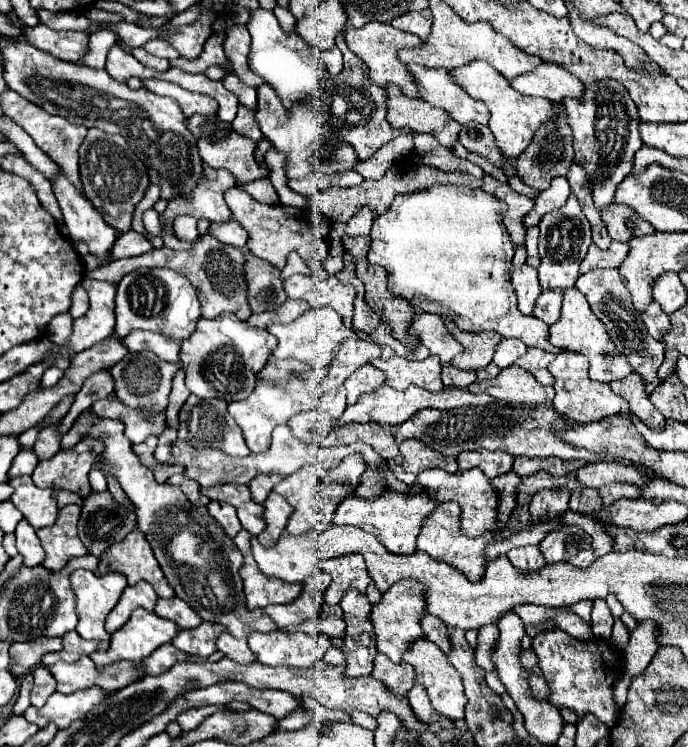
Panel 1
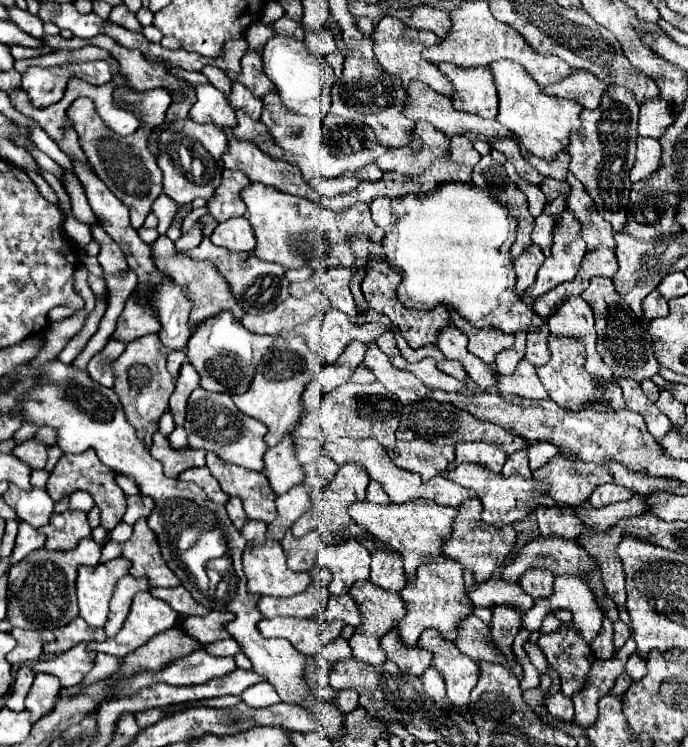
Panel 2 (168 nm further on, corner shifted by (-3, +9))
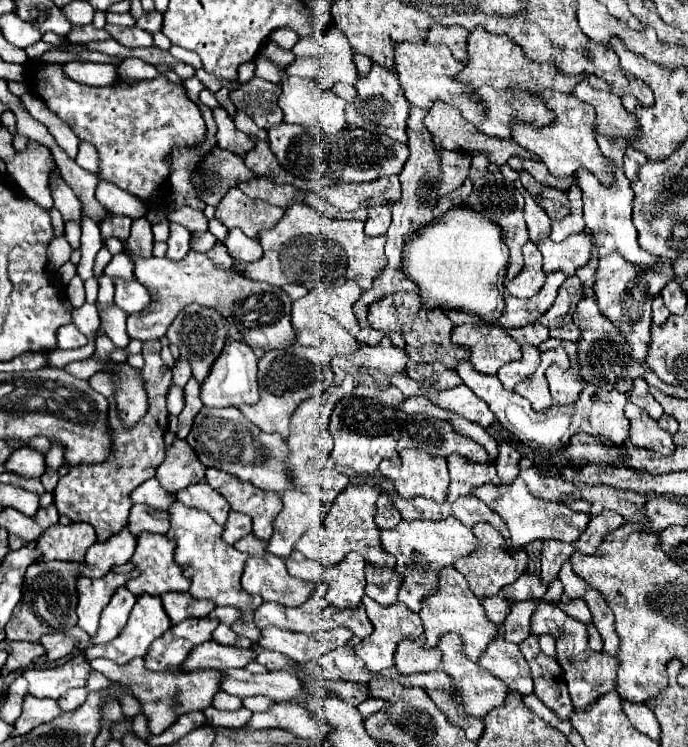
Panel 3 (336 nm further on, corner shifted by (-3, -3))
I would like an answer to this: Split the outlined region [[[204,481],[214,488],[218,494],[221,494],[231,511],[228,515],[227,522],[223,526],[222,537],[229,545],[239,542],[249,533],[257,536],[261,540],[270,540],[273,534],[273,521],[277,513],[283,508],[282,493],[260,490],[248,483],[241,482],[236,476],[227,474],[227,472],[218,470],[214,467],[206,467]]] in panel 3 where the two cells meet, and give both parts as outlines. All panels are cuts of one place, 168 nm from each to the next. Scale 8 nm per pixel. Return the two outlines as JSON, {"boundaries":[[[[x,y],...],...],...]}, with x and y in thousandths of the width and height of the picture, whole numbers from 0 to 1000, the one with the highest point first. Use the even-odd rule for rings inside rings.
{"boundaries":[[[[299,625],[297,644],[330,669],[336,684],[365,692],[368,716],[394,722],[398,693],[411,680],[410,660],[378,656],[311,625]]],[[[334,684],[330,699],[327,699],[324,707],[324,723],[333,730],[340,730],[343,726],[347,726],[350,720],[366,714],[365,692],[350,685]]]]}

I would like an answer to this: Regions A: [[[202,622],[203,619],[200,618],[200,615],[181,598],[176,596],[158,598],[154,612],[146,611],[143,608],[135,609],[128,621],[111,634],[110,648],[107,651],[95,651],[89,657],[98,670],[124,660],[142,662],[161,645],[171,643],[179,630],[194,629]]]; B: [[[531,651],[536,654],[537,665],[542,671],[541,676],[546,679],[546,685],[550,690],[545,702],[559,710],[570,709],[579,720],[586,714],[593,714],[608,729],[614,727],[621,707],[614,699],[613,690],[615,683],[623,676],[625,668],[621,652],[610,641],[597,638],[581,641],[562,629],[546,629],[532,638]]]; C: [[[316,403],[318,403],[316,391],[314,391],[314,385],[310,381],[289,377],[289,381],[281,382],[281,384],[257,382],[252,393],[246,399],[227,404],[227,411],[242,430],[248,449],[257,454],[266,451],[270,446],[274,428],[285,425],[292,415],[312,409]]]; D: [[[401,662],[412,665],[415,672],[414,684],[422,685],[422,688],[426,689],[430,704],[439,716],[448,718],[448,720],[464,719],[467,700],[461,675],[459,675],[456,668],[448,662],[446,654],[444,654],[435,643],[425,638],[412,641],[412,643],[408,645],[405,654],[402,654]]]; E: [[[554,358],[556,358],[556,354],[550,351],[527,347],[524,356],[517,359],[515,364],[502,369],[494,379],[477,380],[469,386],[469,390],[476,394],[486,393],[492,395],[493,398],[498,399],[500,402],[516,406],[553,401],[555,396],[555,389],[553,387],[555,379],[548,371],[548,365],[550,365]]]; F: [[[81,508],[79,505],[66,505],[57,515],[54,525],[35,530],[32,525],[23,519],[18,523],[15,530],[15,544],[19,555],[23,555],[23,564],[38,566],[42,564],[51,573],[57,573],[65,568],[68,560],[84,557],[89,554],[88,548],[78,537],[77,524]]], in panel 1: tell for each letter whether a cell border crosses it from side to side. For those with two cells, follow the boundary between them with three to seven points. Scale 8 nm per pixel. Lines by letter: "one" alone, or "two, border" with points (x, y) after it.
A: two, border (152, 612), (172, 620), (179, 629)
B: one
C: one
D: one
E: two, border (516, 362), (542, 384), (552, 386)
F: two, border (36, 530), (35, 533), (45, 553), (42, 563)

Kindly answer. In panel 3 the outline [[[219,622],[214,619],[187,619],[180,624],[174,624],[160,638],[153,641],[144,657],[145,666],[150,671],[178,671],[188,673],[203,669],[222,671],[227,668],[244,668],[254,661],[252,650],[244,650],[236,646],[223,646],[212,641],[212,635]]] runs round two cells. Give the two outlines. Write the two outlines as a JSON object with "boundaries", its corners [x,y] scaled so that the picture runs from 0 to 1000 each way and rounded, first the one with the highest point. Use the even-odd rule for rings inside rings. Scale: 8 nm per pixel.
{"boundaries":[[[[272,829],[253,835],[233,854],[222,858],[209,880],[218,898],[259,898],[262,889],[285,862],[308,858],[318,833],[311,829]]],[[[311,858],[285,862],[262,889],[262,900],[273,901],[295,896],[323,898],[330,894],[355,894],[369,885],[366,870],[343,865],[324,865]]]]}

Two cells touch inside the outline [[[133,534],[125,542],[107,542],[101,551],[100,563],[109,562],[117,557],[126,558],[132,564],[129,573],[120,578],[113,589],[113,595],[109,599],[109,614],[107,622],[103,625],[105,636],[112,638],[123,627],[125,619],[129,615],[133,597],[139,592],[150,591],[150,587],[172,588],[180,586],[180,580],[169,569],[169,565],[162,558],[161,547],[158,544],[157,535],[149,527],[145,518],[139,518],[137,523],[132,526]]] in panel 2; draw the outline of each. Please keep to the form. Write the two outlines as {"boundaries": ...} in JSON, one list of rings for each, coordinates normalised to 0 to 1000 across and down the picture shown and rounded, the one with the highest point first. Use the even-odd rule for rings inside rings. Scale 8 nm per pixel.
{"boundaries":[[[[202,693],[192,704],[193,715],[182,726],[156,726],[147,738],[145,754],[170,746],[183,747],[192,755],[188,768],[211,772],[218,786],[250,787],[262,784],[262,776],[235,747],[228,716],[211,693]]],[[[186,767],[170,778],[164,797],[158,802],[156,833],[148,839],[156,854],[167,851],[179,839],[188,823],[193,799],[202,793],[212,791],[218,791],[218,784],[211,772],[193,772]]]]}

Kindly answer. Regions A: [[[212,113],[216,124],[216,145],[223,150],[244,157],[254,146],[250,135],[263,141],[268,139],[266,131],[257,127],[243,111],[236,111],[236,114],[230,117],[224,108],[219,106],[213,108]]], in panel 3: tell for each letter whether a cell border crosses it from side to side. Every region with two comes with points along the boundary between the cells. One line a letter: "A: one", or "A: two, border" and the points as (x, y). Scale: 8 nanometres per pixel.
A: two, border (232, 117), (232, 122), (249, 135)

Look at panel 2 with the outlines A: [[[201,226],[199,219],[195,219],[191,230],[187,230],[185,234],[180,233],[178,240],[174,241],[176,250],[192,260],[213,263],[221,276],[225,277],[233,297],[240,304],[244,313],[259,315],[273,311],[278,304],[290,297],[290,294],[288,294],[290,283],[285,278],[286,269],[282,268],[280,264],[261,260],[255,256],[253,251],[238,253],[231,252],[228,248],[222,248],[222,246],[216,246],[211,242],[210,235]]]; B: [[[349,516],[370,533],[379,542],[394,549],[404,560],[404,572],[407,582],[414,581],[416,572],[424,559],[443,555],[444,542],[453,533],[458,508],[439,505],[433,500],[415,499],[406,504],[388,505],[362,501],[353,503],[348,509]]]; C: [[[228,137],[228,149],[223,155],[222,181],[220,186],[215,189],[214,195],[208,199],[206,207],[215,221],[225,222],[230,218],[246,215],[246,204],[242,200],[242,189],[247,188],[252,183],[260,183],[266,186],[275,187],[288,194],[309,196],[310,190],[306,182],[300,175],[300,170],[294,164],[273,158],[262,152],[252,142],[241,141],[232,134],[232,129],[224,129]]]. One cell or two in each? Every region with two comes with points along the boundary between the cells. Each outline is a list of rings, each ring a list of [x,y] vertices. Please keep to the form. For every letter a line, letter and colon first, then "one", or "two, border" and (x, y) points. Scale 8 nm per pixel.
A: two, border (205, 232), (195, 247), (180, 251)
B: one
C: two, border (223, 169), (239, 170), (251, 183)

